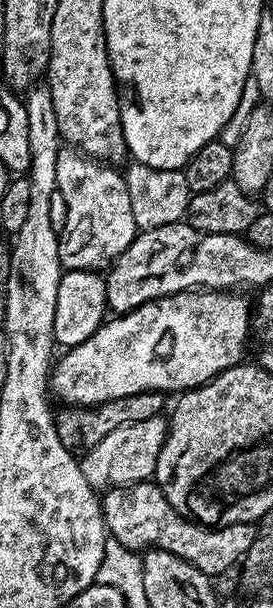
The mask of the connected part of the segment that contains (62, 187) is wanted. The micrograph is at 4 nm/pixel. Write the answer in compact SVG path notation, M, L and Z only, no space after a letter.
M62 145L55 161L57 191L67 201L67 221L59 232L59 257L65 271L97 271L118 259L138 235L125 176L116 166L89 158L75 147Z

